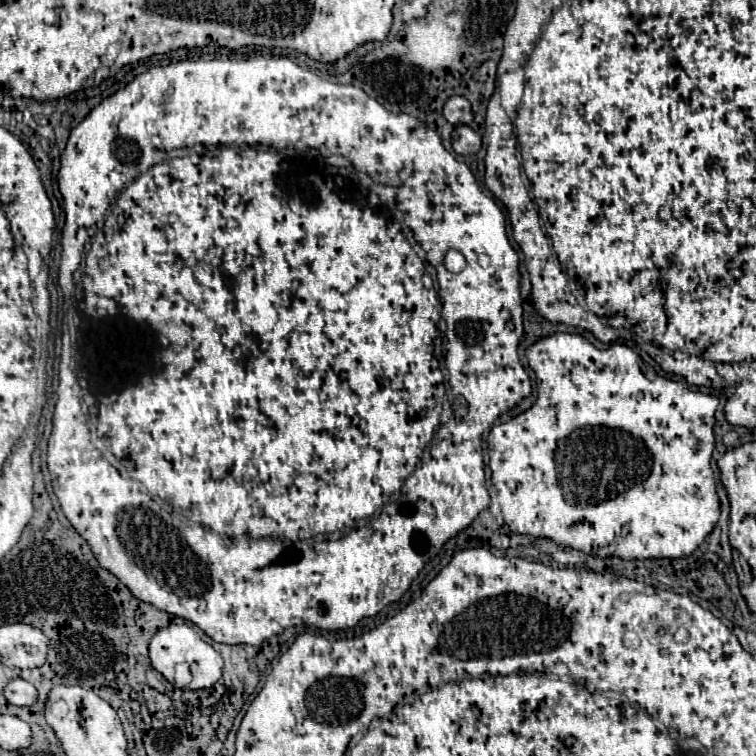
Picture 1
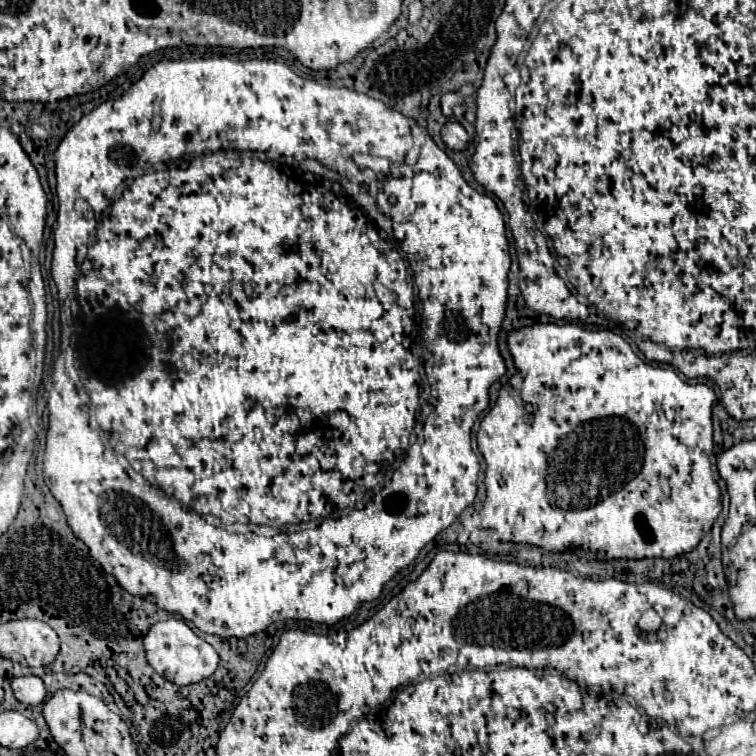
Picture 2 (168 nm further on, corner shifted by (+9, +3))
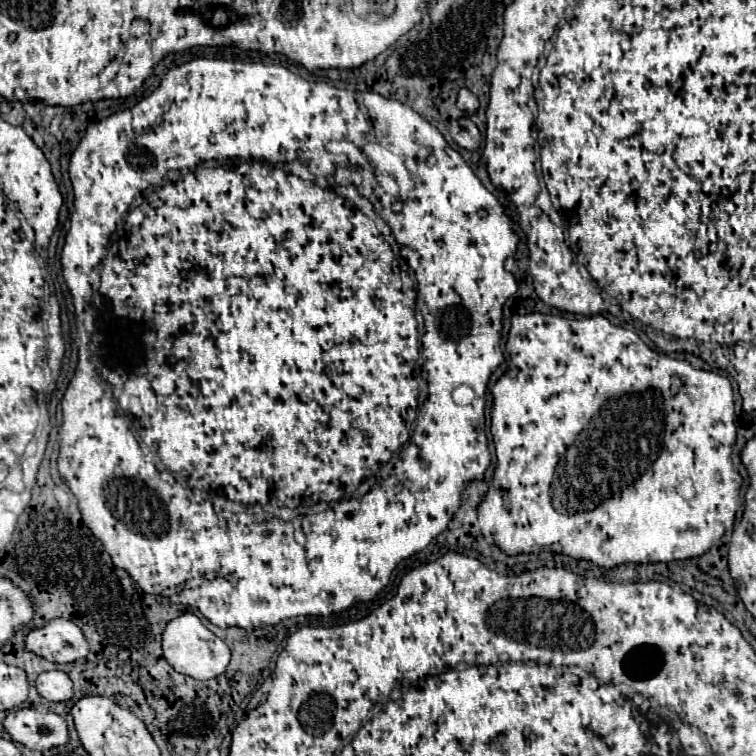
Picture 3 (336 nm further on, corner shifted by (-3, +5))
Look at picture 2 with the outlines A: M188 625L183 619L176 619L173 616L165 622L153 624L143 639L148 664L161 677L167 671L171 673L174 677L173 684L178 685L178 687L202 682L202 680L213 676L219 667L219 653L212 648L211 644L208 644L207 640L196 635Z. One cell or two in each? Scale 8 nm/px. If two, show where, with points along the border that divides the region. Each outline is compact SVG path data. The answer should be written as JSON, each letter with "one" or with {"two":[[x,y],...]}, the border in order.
{"A":"one"}

